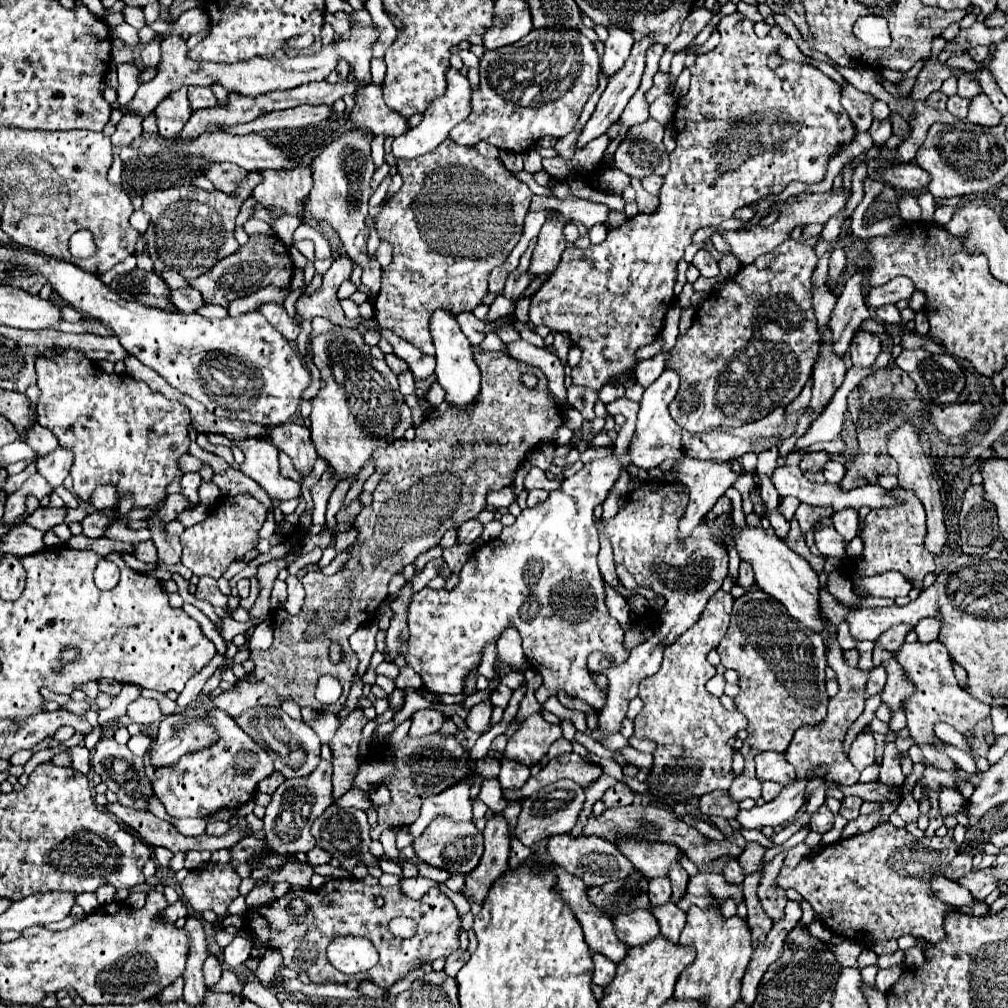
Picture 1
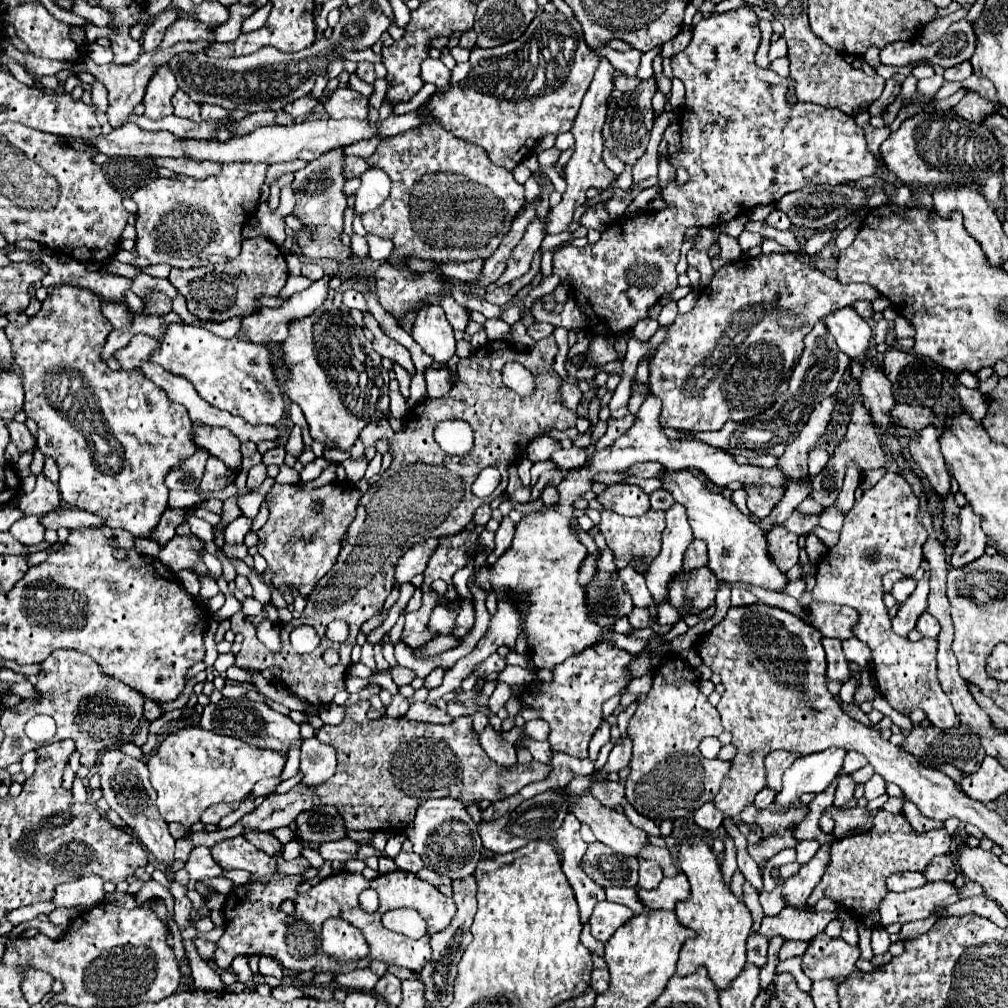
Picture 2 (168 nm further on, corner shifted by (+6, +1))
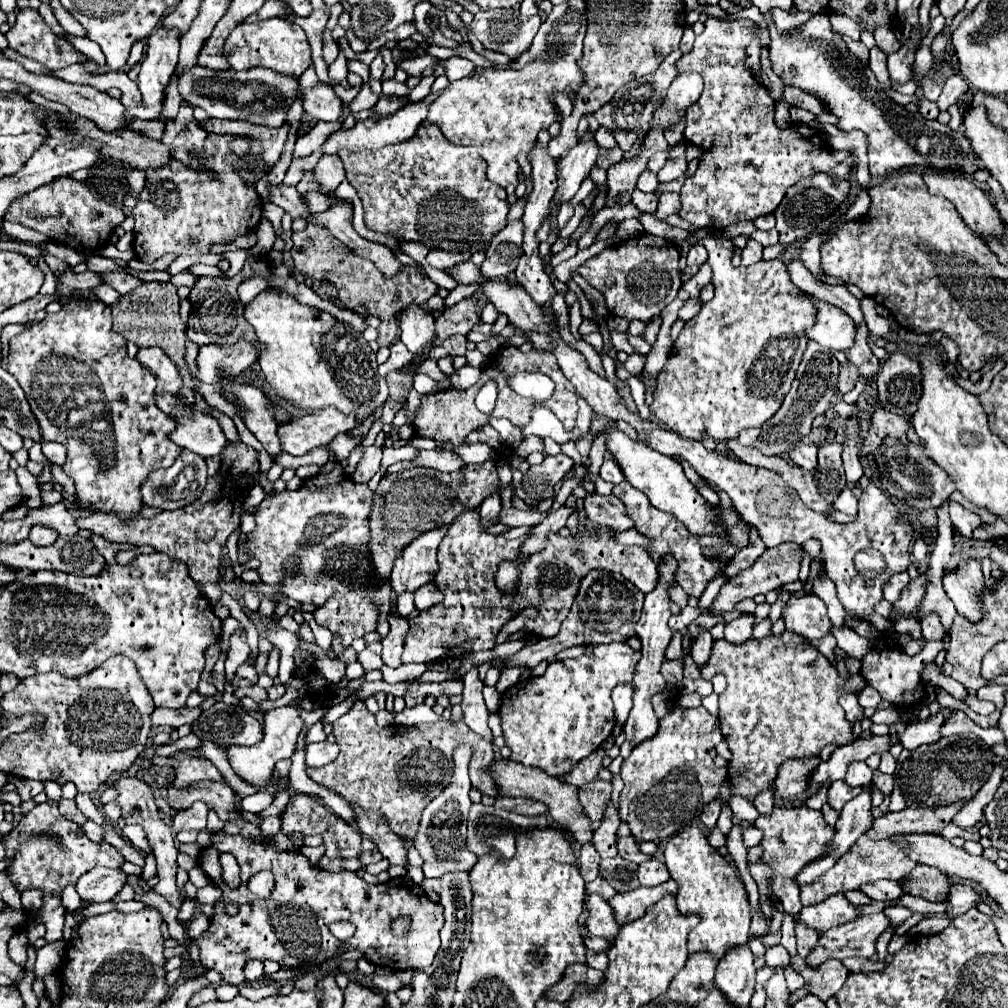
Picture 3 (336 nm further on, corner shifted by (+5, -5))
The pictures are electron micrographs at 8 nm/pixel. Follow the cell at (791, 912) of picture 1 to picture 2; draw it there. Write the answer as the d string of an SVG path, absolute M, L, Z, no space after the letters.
M822 844L820 850L814 854L814 858L810 862L802 864L800 872L796 872L794 876L790 876L784 882L782 896L790 906L806 908L806 898L816 888L816 884L820 882L826 866L830 862L830 846L832 844Z

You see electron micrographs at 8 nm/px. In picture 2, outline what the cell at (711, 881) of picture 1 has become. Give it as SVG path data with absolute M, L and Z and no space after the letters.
M680 872L674 878L662 878L662 882L654 890L644 890L640 886L636 886L636 890L644 906L652 910L674 910L678 900L688 898L690 884L688 878L684 878L684 874Z

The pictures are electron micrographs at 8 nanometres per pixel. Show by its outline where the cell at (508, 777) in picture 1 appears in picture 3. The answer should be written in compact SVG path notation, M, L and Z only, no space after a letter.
M473 666L465 676L463 676L463 684L465 684L465 690L463 690L463 702L461 702L461 708L463 708L463 720L465 724L477 732L479 736L483 736L485 740L489 740L489 744L493 746L493 734L491 734L491 728L487 726L487 708L485 708L485 700L483 700L483 682L479 680L479 670L477 666Z

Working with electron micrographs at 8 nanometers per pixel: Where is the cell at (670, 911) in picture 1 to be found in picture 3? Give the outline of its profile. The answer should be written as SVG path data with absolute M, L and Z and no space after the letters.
M595 878L593 882L587 882L585 888L587 888L587 892L599 894L599 896L603 896L605 900L611 900L611 896L617 894L617 892L607 884L607 880L603 880L603 878Z

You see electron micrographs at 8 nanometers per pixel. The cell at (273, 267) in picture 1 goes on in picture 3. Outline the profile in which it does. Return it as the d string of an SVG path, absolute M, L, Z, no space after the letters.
M251 256L247 258L243 270L235 278L209 278L209 276L199 276L191 288L189 300L191 300L191 316L189 316L189 328L187 334L189 338L203 346L203 344L235 344L239 338L245 338L249 342L255 342L255 330L251 324L247 324L243 316L243 304L239 302L237 288L243 280L247 278L269 278L271 276L271 262L265 256Z

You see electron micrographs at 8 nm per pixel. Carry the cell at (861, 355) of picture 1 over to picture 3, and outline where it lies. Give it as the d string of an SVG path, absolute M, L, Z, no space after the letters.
M817 298L813 302L819 308L819 314L815 326L807 330L807 336L831 350L847 352L849 348L853 348L857 328L851 316L847 316L847 312L839 312L839 308Z

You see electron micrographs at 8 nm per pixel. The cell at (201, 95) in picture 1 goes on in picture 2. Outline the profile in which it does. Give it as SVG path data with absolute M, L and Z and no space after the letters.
M178 90L174 96L172 96L172 106L174 106L174 116L180 116L180 118L190 118L194 120L196 124L200 124L200 104L192 102L188 98L188 94L184 94L182 90Z

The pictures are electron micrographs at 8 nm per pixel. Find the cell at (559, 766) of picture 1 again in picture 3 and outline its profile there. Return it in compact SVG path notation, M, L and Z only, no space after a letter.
M359 700L345 716L333 722L333 736L341 748L337 760L323 768L309 768L309 778L319 786L337 792L349 804L359 804L363 810L383 812L391 830L407 840L417 834L421 810L451 782L451 772L455 770L455 760L451 760L451 756L459 744L471 744L473 748L469 764L473 788L485 796L499 798L499 792L495 792L495 780L491 780L491 762L495 762L493 748L487 740L475 736L463 720L417 726L393 724L379 728L375 716L365 708L363 700Z

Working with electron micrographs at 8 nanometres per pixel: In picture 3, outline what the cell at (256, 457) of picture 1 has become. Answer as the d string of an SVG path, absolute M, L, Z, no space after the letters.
M169 394L155 396L155 400L157 406L177 422L177 428L171 432L171 440L177 446L205 458L219 456L223 452L223 448L227 446L227 438L213 416L185 406Z

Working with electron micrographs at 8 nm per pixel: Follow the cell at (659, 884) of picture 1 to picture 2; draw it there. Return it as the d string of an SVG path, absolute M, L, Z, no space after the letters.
M640 860L638 874L640 874L638 884L646 890L654 890L654 886L658 886L658 882L662 880L662 868L654 860Z

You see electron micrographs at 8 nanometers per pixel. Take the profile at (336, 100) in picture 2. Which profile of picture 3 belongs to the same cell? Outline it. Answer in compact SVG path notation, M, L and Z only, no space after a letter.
M317 84L315 88L301 88L299 98L303 98L305 112L315 120L335 122L343 114L343 100L333 92L333 88L325 84Z

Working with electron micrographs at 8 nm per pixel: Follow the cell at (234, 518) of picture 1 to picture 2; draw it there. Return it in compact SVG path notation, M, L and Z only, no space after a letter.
M174 536L158 554L160 562L166 564L172 572L178 572L182 568L190 570L196 562L200 562L200 556L204 552L204 542L200 542L196 536Z

